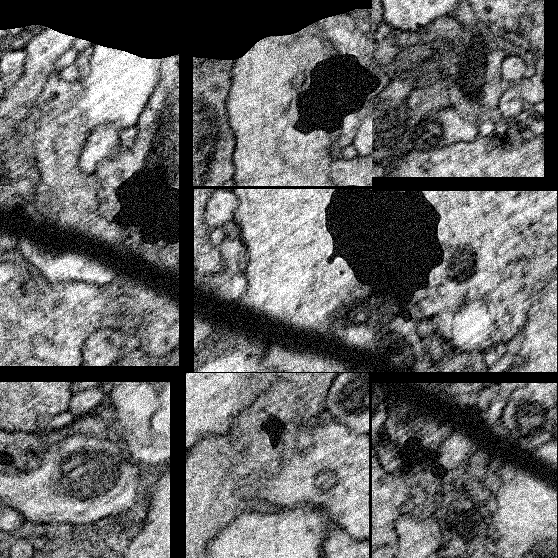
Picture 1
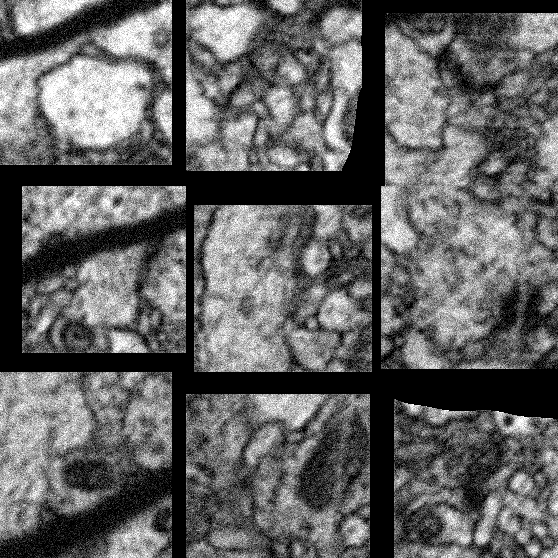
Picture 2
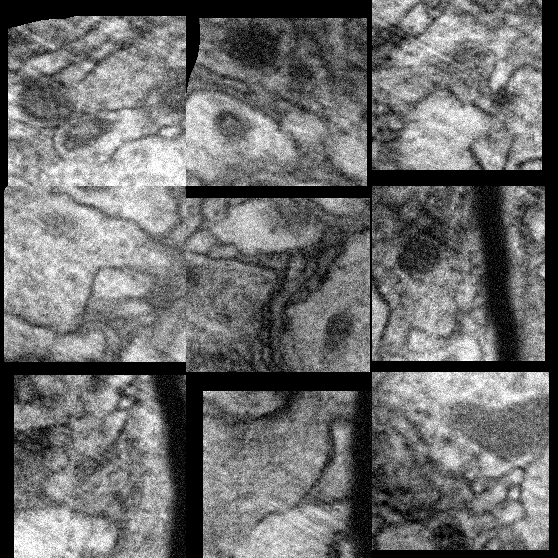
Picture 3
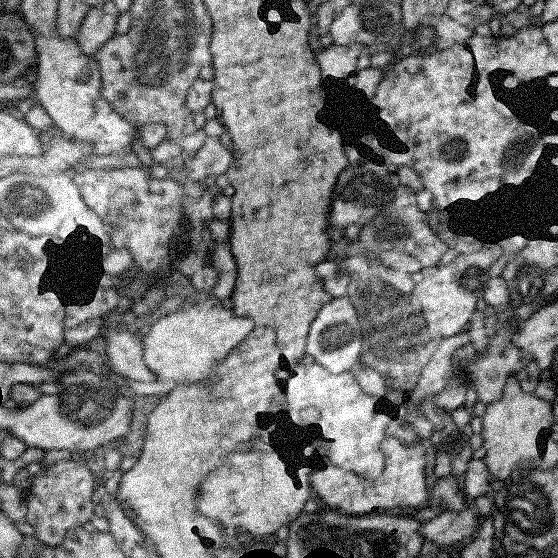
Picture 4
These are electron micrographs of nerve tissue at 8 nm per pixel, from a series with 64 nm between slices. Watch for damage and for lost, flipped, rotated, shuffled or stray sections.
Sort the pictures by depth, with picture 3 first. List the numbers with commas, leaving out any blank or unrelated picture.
3, 4, 1, 2

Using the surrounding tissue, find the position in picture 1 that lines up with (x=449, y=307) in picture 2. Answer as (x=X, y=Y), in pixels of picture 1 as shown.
(x=158, y=311)

